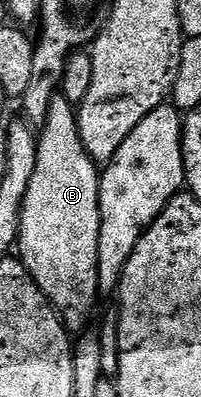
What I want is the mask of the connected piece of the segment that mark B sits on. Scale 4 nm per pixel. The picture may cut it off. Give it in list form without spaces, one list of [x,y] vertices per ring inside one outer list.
[[[61,92],[54,95],[48,108],[46,125],[41,127],[38,138],[36,172],[28,183],[28,192],[24,192],[24,204],[20,208],[20,232],[16,247],[17,257],[24,268],[34,278],[42,294],[50,305],[60,312],[60,317],[67,327],[82,326],[94,298],[98,292],[98,245],[100,244],[100,200],[98,184],[99,167],[88,156],[78,132],[78,116],[75,103],[67,100]]]

